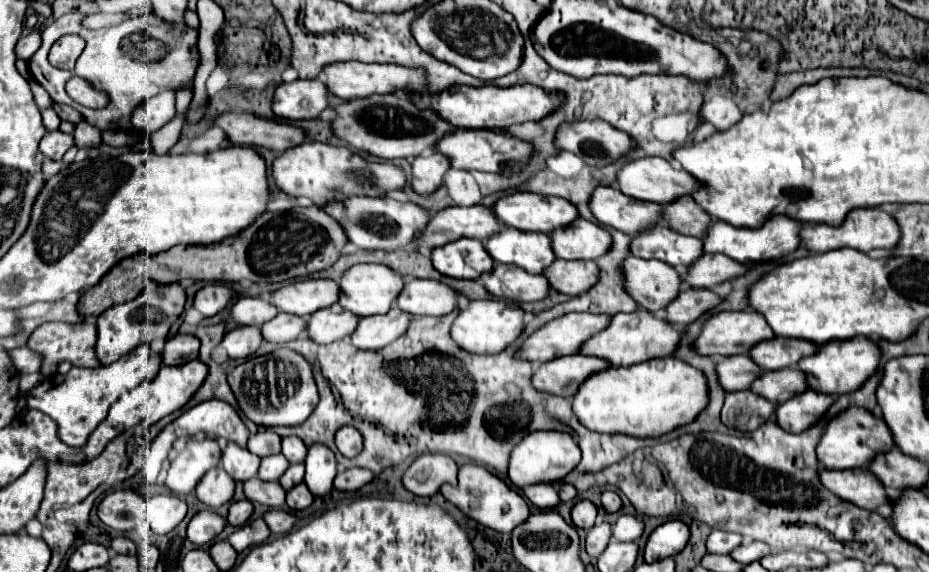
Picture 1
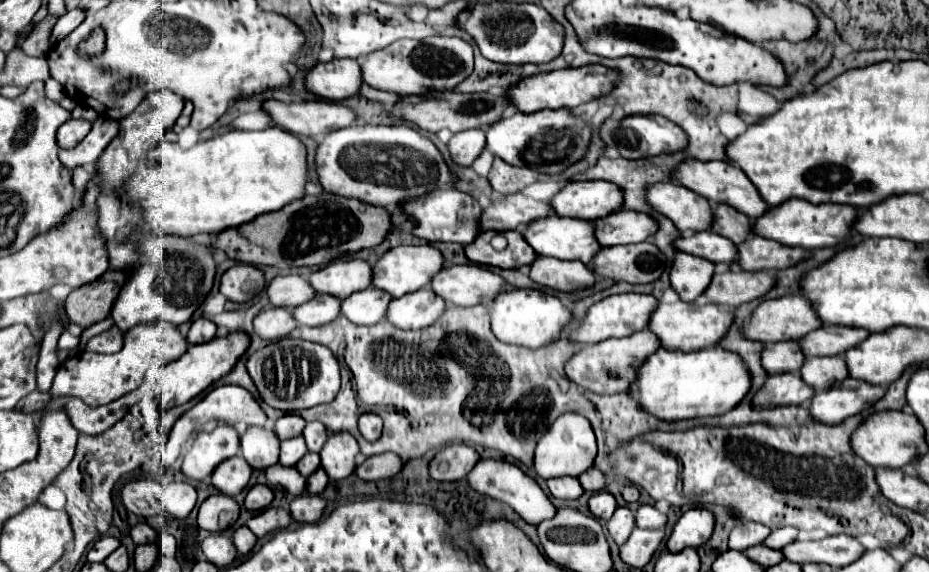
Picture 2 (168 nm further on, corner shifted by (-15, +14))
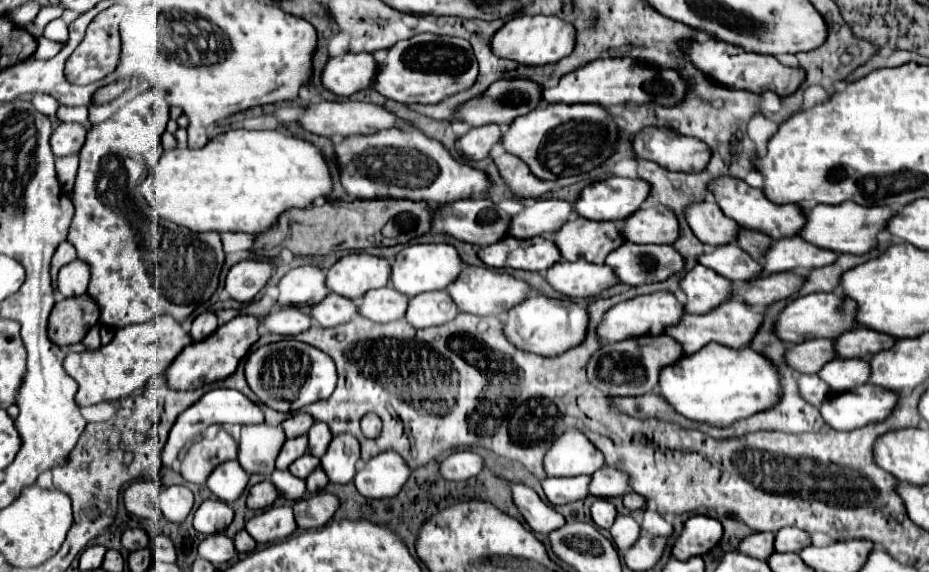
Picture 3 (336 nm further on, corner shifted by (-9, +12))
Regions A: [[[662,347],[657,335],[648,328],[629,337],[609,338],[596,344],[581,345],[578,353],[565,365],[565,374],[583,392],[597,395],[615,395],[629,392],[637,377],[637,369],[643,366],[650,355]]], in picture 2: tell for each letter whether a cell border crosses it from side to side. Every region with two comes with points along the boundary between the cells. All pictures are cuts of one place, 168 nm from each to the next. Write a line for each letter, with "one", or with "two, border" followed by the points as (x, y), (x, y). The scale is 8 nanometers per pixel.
A: one

